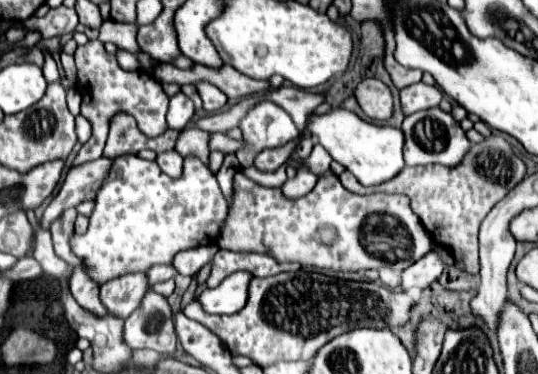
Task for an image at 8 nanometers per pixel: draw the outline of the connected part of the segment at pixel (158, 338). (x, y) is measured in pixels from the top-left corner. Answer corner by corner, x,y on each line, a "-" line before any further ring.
152,289
146,293
142,307
124,323
124,341
130,349
148,347
162,357
174,357
178,339
172,325
170,305
162,295

